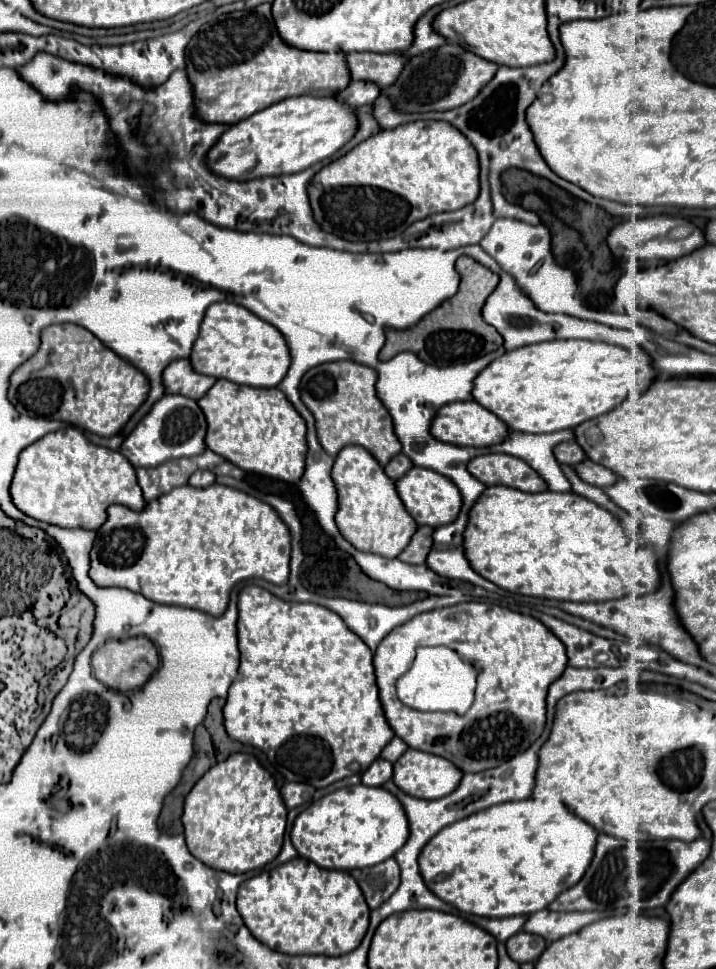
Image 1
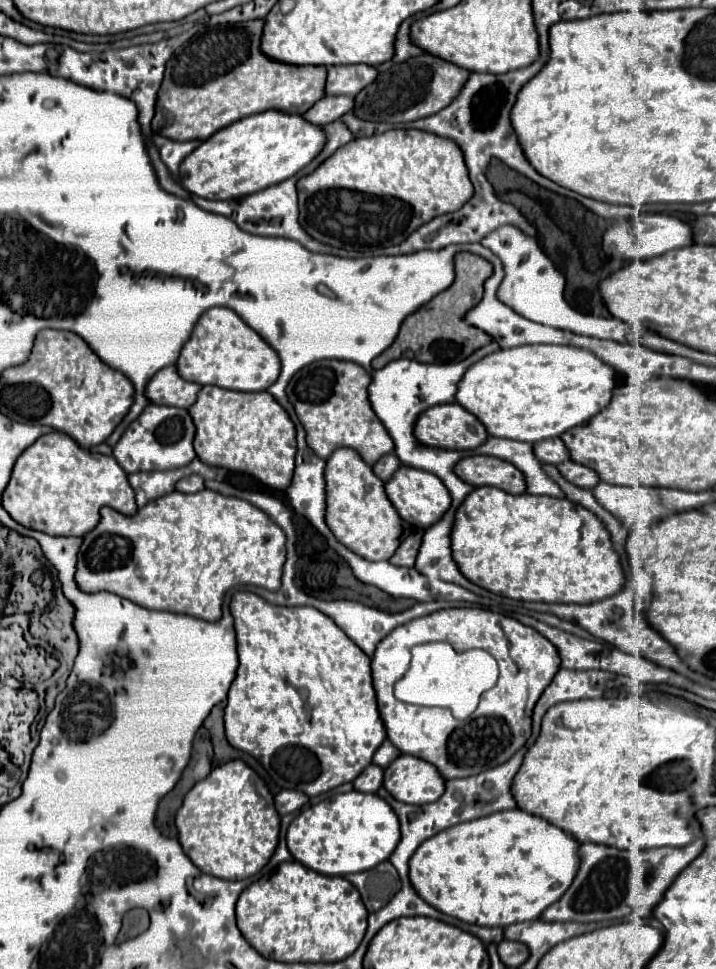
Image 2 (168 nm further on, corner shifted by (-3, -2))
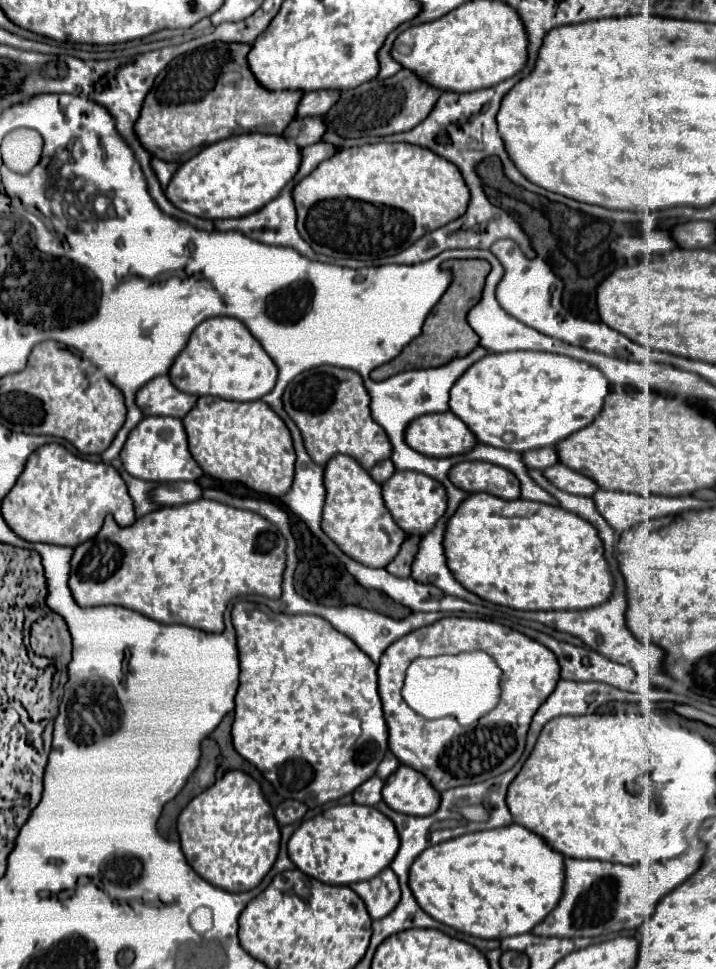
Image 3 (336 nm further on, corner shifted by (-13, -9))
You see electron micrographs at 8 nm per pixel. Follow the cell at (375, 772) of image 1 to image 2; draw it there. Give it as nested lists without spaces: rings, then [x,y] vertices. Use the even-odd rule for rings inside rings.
[[[370,764],[352,784],[354,784],[354,790],[372,794],[382,786],[382,778],[384,778],[384,770],[380,766],[376,766],[376,764]]]

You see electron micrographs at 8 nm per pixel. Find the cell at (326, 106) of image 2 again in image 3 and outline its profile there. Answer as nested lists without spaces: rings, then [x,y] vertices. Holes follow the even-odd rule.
[[[300,117],[288,125],[288,129],[284,131],[284,137],[288,137],[300,147],[308,147],[318,143],[324,133],[326,133],[324,117]]]

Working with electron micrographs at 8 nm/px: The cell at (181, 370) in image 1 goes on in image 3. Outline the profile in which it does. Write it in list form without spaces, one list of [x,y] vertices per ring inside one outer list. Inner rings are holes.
[[[168,375],[154,377],[136,395],[136,403],[144,415],[170,415],[180,419],[196,405],[196,401],[196,395],[178,391]]]

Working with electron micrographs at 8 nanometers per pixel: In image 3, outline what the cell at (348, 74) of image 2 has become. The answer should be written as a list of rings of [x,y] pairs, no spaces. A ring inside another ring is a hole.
[[[318,89],[310,91],[304,95],[300,107],[298,107],[298,117],[310,117],[310,115],[324,115],[336,101],[340,99],[342,91],[328,91],[328,89]]]

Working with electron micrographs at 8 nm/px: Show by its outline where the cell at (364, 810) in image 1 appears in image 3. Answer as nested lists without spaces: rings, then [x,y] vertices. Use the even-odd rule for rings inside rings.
[[[348,803],[348,805],[334,805],[320,815],[306,819],[300,823],[300,827],[292,833],[288,841],[288,855],[294,861],[294,865],[306,873],[312,875],[314,879],[328,883],[328,885],[350,885],[356,881],[366,881],[376,877],[382,869],[390,867],[392,859],[396,857],[400,849],[400,837],[396,827],[384,813],[380,813],[376,807],[368,805],[358,805],[358,803]]]

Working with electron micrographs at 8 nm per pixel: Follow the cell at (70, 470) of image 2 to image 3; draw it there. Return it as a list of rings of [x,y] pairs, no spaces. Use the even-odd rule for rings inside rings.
[[[48,443],[36,449],[36,453],[30,455],[26,469],[18,477],[16,485],[2,501],[2,515],[16,535],[20,535],[26,541],[54,543],[54,545],[66,545],[66,547],[78,547],[80,543],[96,537],[98,531],[102,529],[106,513],[112,513],[116,523],[122,527],[132,525],[136,521],[134,503],[132,503],[132,497],[128,495],[124,479],[112,465],[86,461],[70,453],[68,449],[64,449],[64,445],[60,443]]]

